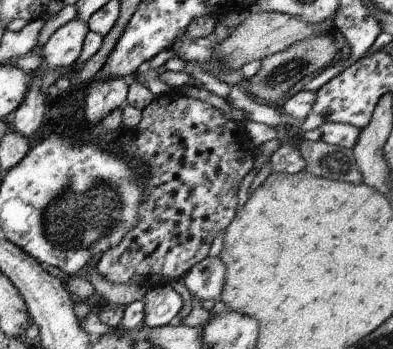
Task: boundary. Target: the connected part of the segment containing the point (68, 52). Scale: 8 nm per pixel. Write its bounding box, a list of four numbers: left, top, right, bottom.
[42,18,89,68]

